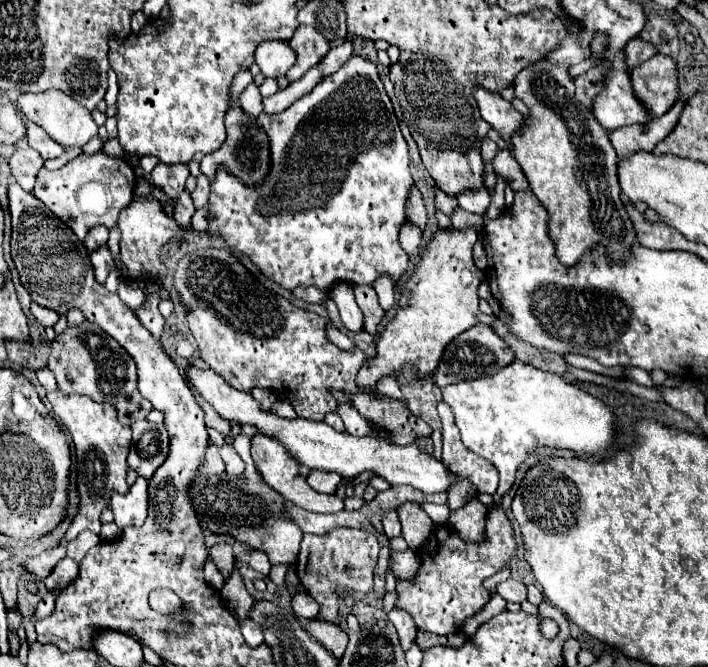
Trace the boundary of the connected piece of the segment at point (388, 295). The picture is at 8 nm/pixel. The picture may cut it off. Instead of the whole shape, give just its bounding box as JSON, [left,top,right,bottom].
[375,278,395,312]

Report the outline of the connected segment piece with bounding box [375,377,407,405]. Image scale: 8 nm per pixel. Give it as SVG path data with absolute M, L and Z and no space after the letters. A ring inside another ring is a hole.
M393 377L382 378L378 382L377 386L375 386L375 390L377 390L377 392L382 394L383 396L394 398L395 400L400 400L401 402L404 402L407 405L405 396L403 396L403 393L400 389L400 386L396 378Z

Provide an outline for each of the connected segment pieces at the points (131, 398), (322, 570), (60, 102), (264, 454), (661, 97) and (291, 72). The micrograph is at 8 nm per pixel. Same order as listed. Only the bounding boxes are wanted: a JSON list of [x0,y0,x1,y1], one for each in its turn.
[[47,322,153,426],[295,528,379,624],[17,90,97,148],[251,434,343,514],[631,54,677,118],[285,26,329,82]]

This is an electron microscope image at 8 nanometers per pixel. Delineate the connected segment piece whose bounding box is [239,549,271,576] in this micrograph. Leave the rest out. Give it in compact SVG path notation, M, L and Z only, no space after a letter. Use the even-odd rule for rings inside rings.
M251 550L249 554L241 552L241 554L239 554L239 560L247 562L247 564L249 564L253 570L262 573L264 576L267 576L271 569L268 556L261 550Z

